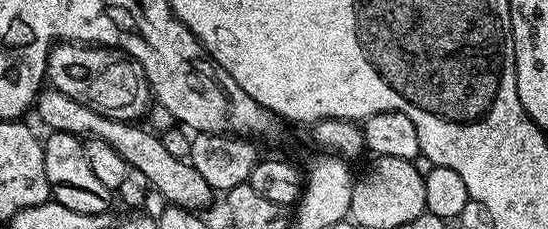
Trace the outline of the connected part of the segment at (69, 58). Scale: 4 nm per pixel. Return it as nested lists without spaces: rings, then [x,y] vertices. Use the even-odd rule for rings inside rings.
[[[56,43],[51,49],[51,56],[47,58],[46,78],[54,90],[73,97],[73,101],[77,101],[81,105],[94,107],[96,111],[104,112],[112,119],[142,120],[148,114],[153,103],[151,87],[147,84],[147,78],[141,65],[114,47],[97,47],[81,43]]]

